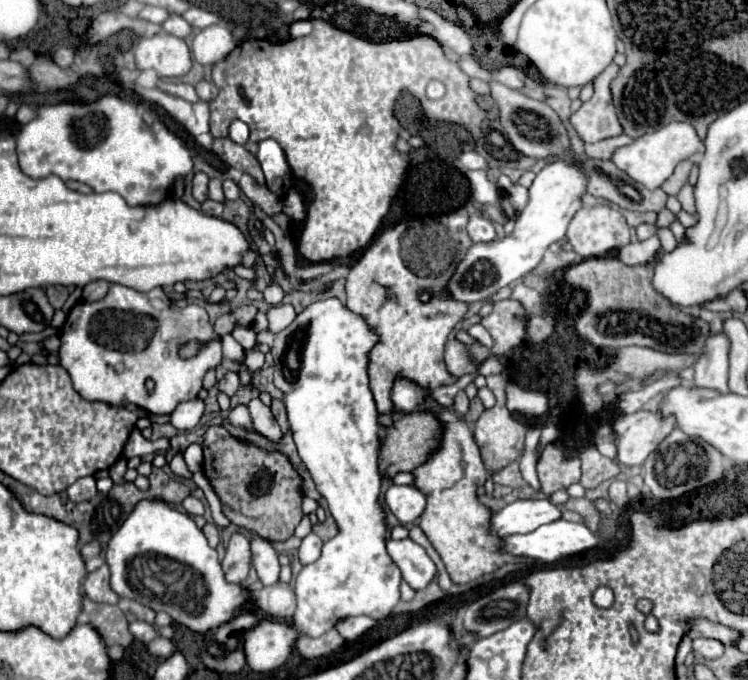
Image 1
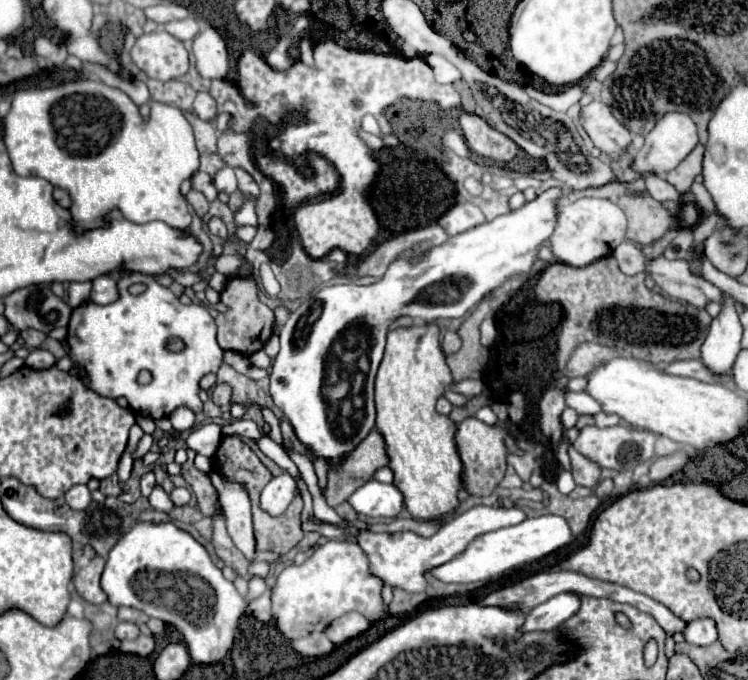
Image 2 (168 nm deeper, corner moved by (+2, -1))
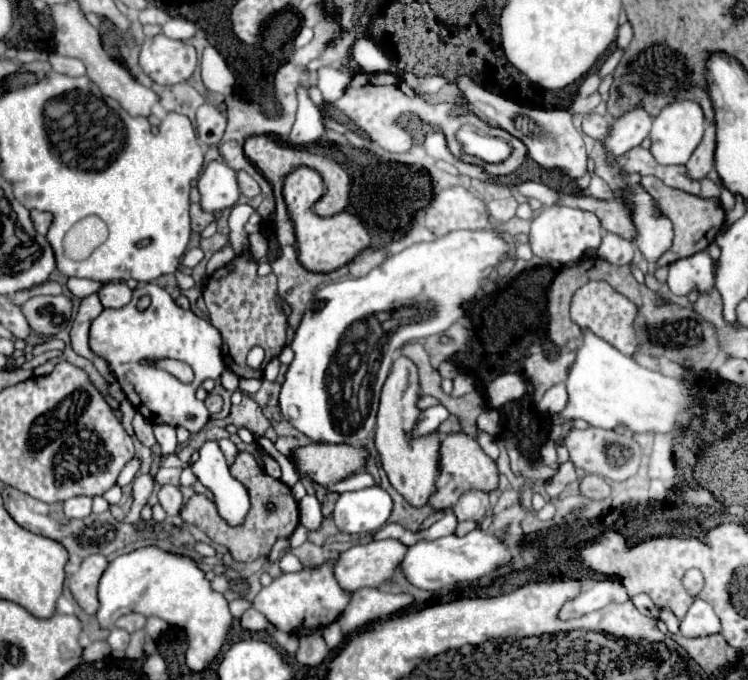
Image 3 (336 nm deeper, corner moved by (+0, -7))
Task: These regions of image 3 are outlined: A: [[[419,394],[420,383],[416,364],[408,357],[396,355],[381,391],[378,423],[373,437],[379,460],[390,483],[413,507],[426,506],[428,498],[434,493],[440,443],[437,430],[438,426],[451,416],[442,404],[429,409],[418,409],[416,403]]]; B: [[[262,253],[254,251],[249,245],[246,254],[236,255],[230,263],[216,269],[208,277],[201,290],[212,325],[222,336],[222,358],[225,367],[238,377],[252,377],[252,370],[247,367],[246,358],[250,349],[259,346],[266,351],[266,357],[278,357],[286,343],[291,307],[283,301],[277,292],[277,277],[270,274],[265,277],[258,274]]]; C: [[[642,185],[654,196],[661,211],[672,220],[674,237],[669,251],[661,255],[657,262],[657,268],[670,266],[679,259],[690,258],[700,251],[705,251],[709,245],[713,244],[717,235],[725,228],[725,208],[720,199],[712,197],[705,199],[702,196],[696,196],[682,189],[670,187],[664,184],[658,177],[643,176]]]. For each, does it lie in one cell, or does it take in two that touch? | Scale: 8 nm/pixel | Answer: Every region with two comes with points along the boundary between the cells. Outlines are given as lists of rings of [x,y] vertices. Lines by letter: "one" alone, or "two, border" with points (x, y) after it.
A: two, border (421, 410), (414, 420), (411, 431), (418, 436), (436, 432)
B: one
C: one

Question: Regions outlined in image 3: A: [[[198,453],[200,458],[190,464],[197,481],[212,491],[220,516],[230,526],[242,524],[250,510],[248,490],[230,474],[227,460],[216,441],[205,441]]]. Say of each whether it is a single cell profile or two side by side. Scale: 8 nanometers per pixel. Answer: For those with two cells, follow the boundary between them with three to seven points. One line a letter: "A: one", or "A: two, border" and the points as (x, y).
A: one

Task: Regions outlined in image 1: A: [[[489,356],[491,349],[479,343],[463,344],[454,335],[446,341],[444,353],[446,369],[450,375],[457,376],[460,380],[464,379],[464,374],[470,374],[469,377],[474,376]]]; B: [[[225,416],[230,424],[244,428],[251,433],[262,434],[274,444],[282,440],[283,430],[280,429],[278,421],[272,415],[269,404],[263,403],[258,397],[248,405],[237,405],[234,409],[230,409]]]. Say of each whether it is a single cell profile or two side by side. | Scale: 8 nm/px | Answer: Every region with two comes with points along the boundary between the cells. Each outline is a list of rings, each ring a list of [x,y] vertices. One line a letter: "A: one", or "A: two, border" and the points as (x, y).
A: one
B: two, border (247, 405), (253, 428), (257, 432)

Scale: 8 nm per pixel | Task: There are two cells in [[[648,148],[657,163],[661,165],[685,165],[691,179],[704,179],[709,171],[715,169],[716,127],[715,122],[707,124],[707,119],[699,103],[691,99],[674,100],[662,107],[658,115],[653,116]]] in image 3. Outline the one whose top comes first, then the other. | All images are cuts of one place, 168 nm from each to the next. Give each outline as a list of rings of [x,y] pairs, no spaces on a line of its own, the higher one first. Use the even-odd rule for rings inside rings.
[[[691,99],[674,100],[653,116],[648,148],[661,165],[685,165],[698,147],[707,128],[707,119],[699,103]]]
[[[715,122],[707,124],[702,142],[696,147],[685,164],[691,179],[704,179],[709,171],[715,169],[716,127]]]

